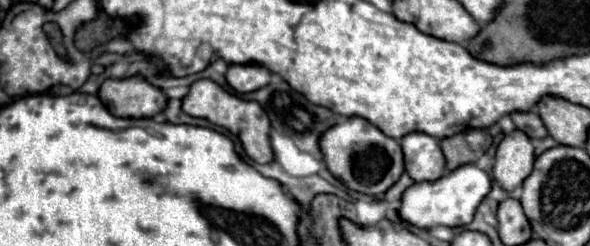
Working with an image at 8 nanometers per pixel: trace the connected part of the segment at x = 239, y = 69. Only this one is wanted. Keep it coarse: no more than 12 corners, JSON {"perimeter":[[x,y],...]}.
{"perimeter":[[230,65],[226,81],[236,93],[268,85],[262,65]]}

